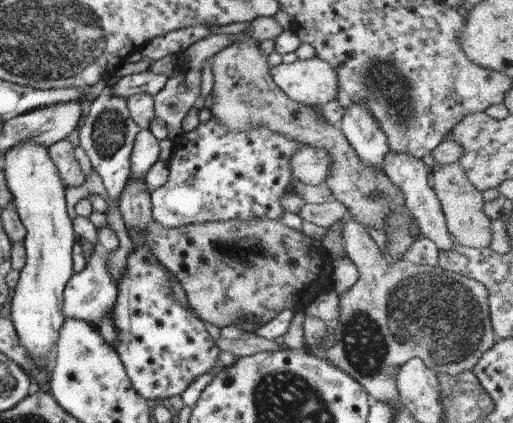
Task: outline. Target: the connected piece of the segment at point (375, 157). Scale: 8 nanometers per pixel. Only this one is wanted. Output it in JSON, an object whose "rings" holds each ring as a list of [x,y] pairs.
{"rings":[[[361,104],[350,105],[343,112],[337,126],[359,161],[365,167],[383,172],[384,159],[389,152],[386,137],[368,114],[366,107]]]}

